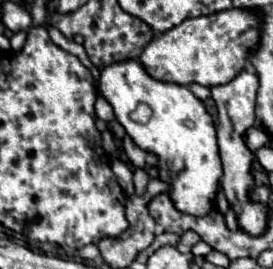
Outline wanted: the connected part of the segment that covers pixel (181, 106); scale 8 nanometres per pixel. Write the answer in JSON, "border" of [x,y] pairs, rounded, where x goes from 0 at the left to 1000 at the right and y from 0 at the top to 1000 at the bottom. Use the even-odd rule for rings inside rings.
{"border":[[[447,227],[381,249],[366,271],[366,338],[410,390],[425,450],[462,480],[484,524],[520,561],[564,569],[579,584],[571,621],[586,665],[623,688],[615,725],[637,770],[667,792],[733,807],[777,792],[821,636],[791,539],[784,450],[747,383],[674,316],[564,301],[505,227]],[[498,383],[535,383],[557,405],[557,435],[527,465],[476,442]]]}

